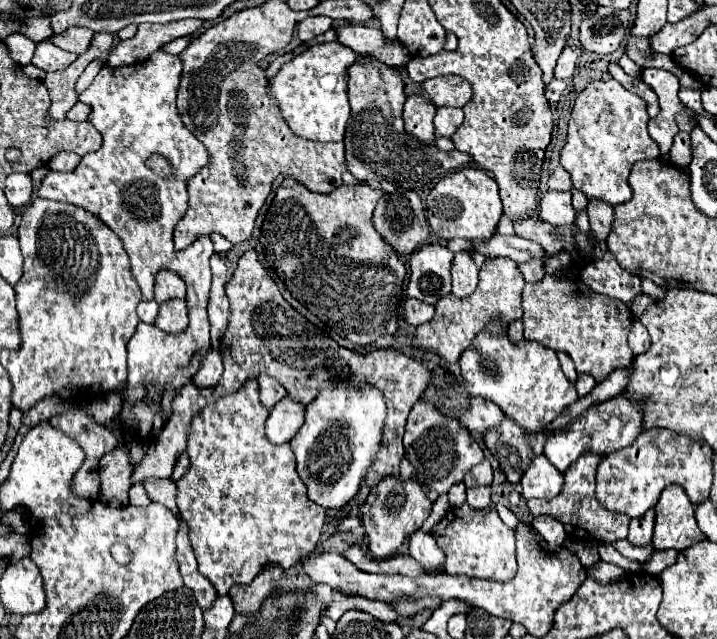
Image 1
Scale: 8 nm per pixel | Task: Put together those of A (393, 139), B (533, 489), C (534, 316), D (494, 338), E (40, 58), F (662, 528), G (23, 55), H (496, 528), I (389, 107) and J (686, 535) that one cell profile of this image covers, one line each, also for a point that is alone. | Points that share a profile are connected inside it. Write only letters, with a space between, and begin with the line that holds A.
A I
B
C
D
E
F J
G
H

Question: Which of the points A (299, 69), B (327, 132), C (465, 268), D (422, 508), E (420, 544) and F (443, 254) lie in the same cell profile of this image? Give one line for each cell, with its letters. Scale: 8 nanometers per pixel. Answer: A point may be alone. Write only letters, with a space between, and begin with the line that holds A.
A B
C
D
E
F

